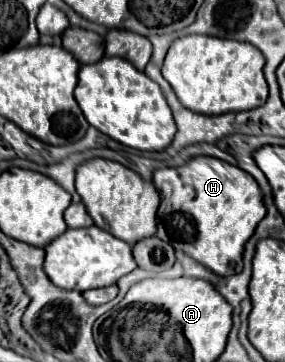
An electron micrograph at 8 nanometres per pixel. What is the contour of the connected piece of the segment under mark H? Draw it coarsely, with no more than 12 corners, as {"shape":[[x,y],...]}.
{"shape":[[161,168],[157,236],[219,276],[265,218],[249,172]]}

